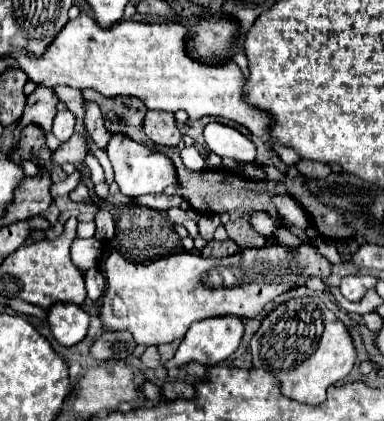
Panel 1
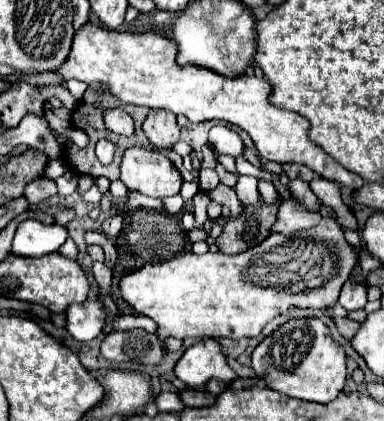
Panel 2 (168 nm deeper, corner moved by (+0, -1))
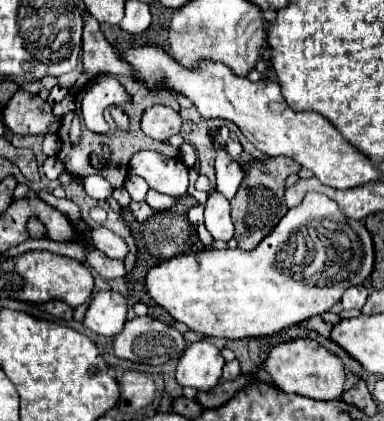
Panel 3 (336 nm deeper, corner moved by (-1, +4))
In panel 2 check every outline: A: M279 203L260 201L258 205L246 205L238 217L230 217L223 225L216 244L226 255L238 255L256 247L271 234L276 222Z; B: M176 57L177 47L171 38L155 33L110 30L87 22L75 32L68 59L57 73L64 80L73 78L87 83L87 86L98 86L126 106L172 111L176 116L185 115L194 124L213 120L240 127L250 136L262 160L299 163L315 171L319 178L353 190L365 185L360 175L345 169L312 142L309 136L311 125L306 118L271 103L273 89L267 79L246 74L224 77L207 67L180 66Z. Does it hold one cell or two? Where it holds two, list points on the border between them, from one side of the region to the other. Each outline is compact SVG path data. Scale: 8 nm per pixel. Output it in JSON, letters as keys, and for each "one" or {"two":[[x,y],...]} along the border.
{"A":"one","B":"one"}

